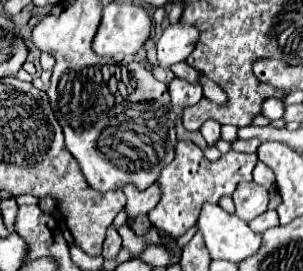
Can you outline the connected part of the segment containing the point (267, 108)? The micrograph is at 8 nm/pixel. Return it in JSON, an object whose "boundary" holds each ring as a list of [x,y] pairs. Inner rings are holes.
{"boundary":[[[266,98],[266,100],[262,102],[262,114],[264,114],[266,118],[270,118],[270,120],[282,118],[284,106],[282,106],[282,102],[280,102],[278,98]]]}

